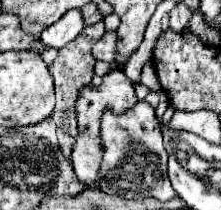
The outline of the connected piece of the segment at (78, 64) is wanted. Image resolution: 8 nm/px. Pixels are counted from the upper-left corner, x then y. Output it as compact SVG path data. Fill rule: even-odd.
M103 21L95 23L95 25L87 25L71 43L67 43L67 47L59 49L57 59L49 65L49 71L55 79L55 93L57 93L57 107L53 113L53 121L57 123L57 137L59 137L59 147L63 151L63 155L71 155L73 145L75 145L75 137L77 137L77 115L75 115L75 101L79 97L79 91L85 89L91 79L93 79L93 65L95 65L95 57L91 55L93 45L103 37L105 27Z

